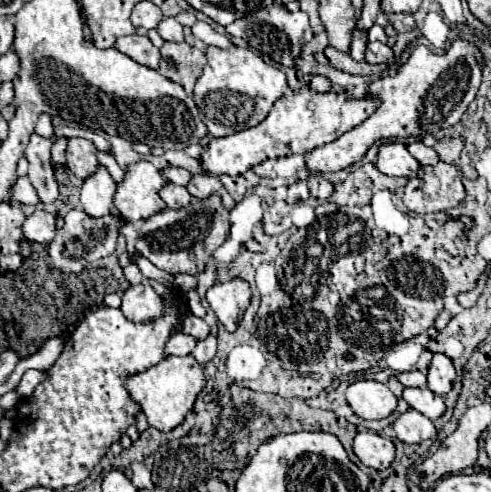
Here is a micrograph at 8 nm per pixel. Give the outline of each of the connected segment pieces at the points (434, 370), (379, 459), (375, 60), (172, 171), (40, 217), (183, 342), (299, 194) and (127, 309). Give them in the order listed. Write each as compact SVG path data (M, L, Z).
M434 354L432 364L428 368L428 388L434 394L448 394L452 388L452 382L456 378L452 360L446 354Z
M358 432L354 438L354 454L364 466L386 470L394 460L394 444L376 432Z
M368 42L366 48L366 62L370 64L390 64L394 60L394 52L390 46L382 42Z
M164 168L162 170L162 176L174 184L180 184L180 186L186 186L186 182L190 180L190 172L184 170L184 168Z
M36 210L32 216L26 218L22 226L24 238L32 242L50 242L52 230L56 230L56 214L50 214L46 210Z
M184 332L174 334L168 342L166 342L166 354L172 356L188 356L196 346L196 340Z
M298 180L294 184L288 186L288 198L286 202L296 202L296 200L306 200L308 198L308 188L306 188L306 180Z
M136 284L122 294L120 310L130 322L146 322L150 318L162 316L162 298L152 286Z

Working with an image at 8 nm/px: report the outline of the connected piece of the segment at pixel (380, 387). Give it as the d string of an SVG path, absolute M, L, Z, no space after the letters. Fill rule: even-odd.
M360 380L346 388L350 408L364 420L382 420L396 410L396 396L386 384L374 380Z

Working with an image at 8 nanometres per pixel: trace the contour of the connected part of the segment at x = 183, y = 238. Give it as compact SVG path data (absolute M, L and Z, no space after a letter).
M212 194L206 200L194 198L184 208L164 208L140 224L136 250L154 266L168 274L198 274L204 270L210 254L224 244L230 234L230 210L222 204L220 194Z

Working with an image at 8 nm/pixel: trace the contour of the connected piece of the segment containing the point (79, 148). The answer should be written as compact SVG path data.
M70 138L68 140L68 168L84 180L98 168L96 160L96 146L84 138Z

